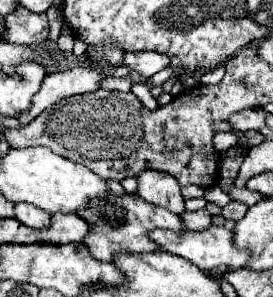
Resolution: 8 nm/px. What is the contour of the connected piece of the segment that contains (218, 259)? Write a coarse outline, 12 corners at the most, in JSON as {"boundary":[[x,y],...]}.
{"boundary":[[154,229],[148,237],[166,253],[202,271],[238,269],[248,251],[232,243],[232,231]]}

